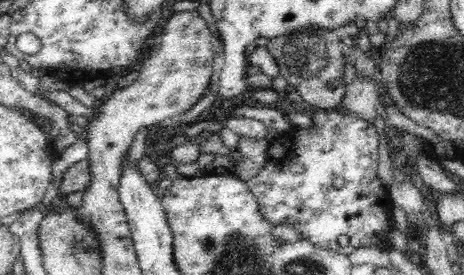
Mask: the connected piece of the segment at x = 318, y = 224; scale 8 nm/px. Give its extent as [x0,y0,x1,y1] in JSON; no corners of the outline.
[245,107,396,256]

